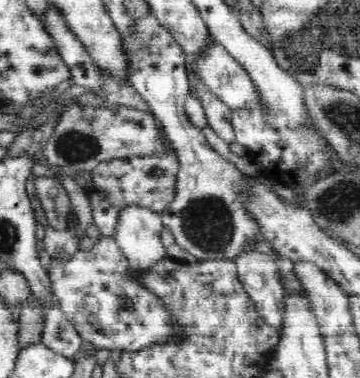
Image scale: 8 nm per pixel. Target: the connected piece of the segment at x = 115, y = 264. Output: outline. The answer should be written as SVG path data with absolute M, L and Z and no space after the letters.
M100 236L92 249L78 250L66 263L52 263L48 277L58 306L84 342L100 349L140 351L150 344L179 336L173 315L162 302L129 274L129 259L111 236Z

